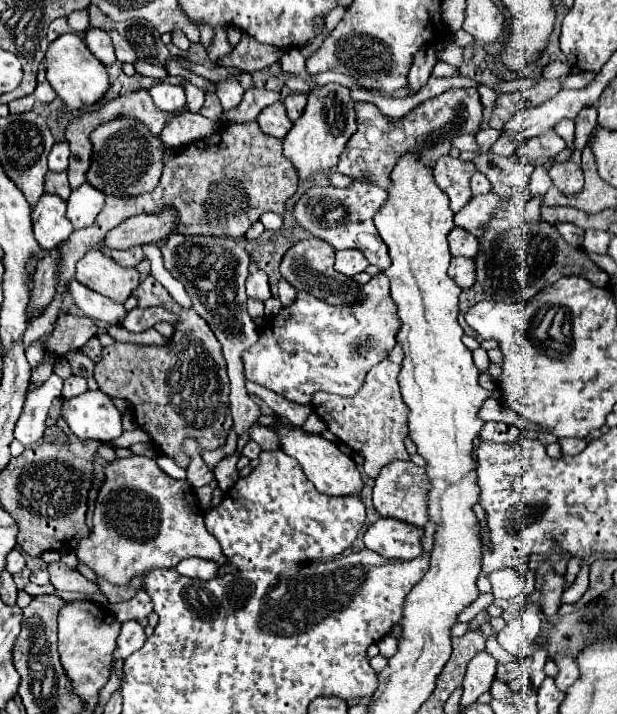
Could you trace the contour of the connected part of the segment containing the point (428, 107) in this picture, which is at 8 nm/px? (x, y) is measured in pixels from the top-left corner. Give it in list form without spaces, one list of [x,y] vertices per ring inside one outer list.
[[[450,88],[450,90],[442,92],[440,96],[430,98],[426,102],[422,102],[420,106],[416,106],[398,124],[392,124],[390,120],[386,120],[374,104],[358,102],[356,104],[356,122],[358,122],[358,130],[350,138],[350,142],[346,146],[346,152],[342,154],[342,158],[338,162],[338,172],[346,174],[350,178],[362,178],[362,174],[366,174],[366,178],[374,178],[374,182],[378,182],[378,186],[388,190],[390,174],[392,174],[398,158],[402,158],[404,154],[416,154],[424,162],[424,166],[434,168],[434,162],[442,154],[450,152],[452,140],[458,138],[458,134],[476,134],[480,130],[480,122],[482,122],[482,104],[480,104],[480,96],[478,96],[476,88]]]

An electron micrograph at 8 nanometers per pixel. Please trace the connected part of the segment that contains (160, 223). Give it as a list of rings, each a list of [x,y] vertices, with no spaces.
[[[164,210],[162,214],[132,216],[104,236],[104,250],[126,250],[140,244],[160,242],[172,234],[174,220],[174,210]]]

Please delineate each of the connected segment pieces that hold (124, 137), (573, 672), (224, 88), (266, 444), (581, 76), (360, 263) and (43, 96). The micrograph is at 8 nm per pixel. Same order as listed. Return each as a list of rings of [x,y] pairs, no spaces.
[[[116,118],[98,126],[90,134],[94,154],[88,170],[88,182],[106,196],[136,196],[156,188],[162,174],[162,140],[130,118]]]
[[[564,654],[556,656],[556,662],[560,666],[560,672],[556,676],[556,686],[558,686],[558,690],[564,692],[578,680],[578,664],[576,664],[576,660],[572,660]]]
[[[230,78],[218,84],[218,90],[216,90],[216,96],[220,98],[224,110],[232,110],[234,106],[238,106],[238,102],[242,102],[242,94],[244,94],[244,88],[236,78]]]
[[[266,426],[252,428],[250,438],[252,438],[254,442],[258,442],[262,450],[278,450],[278,448],[280,448],[280,438],[278,438],[278,434],[276,434],[274,430],[266,428]]]
[[[578,72],[578,74],[568,76],[564,80],[564,88],[582,88],[582,86],[588,86],[596,76],[598,76],[598,72]]]
[[[340,250],[336,252],[336,264],[334,268],[346,276],[356,276],[364,272],[370,264],[366,262],[366,256],[360,250]]]
[[[42,70],[38,72],[38,86],[36,86],[36,90],[34,90],[34,96],[36,96],[38,102],[52,102],[52,100],[54,100],[54,90],[52,90],[52,86],[46,82],[46,76],[44,76]]]

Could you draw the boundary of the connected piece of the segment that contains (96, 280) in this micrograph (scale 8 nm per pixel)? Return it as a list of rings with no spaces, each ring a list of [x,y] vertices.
[[[88,250],[76,264],[76,280],[86,288],[124,302],[140,284],[136,268],[122,268],[102,250]]]

